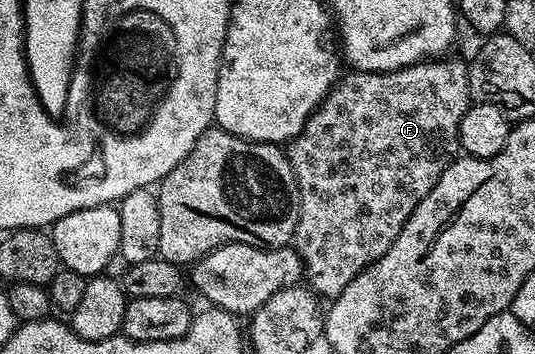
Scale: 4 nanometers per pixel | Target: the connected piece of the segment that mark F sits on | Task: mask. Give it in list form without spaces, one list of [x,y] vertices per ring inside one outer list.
[[[449,59],[423,60],[420,64],[412,64],[394,72],[358,72],[353,70],[348,73],[350,76],[342,75],[334,84],[329,95],[325,97],[324,102],[309,115],[309,121],[303,126],[301,133],[295,139],[289,141],[287,145],[289,165],[292,166],[297,179],[297,189],[301,199],[297,228],[293,231],[292,243],[305,264],[304,279],[307,281],[308,287],[318,297],[337,297],[364,268],[371,266],[379,258],[383,258],[383,254],[387,254],[391,242],[395,242],[399,230],[403,230],[407,218],[411,218],[415,206],[419,206],[419,202],[423,198],[427,198],[427,194],[433,189],[435,182],[439,182],[443,170],[447,170],[447,166],[458,159],[457,135],[459,134],[459,122],[463,122],[463,114],[467,114],[471,103],[469,64],[466,61]]]

